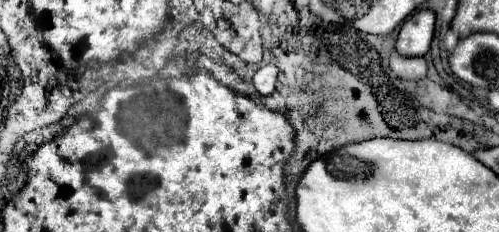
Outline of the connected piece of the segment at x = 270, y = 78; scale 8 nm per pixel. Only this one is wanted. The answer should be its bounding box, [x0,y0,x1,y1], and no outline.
[253,64,277,94]

